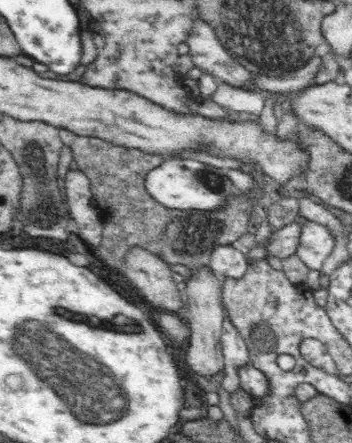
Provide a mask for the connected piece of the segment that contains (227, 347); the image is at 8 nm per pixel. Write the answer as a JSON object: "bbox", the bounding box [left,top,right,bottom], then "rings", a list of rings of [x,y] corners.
{"bbox":[221,317,253,393],"rings":[[[226,317],[221,335],[221,346],[224,357],[224,378],[221,385],[231,393],[240,386],[240,369],[253,366],[249,360],[248,346],[240,332]]]}

